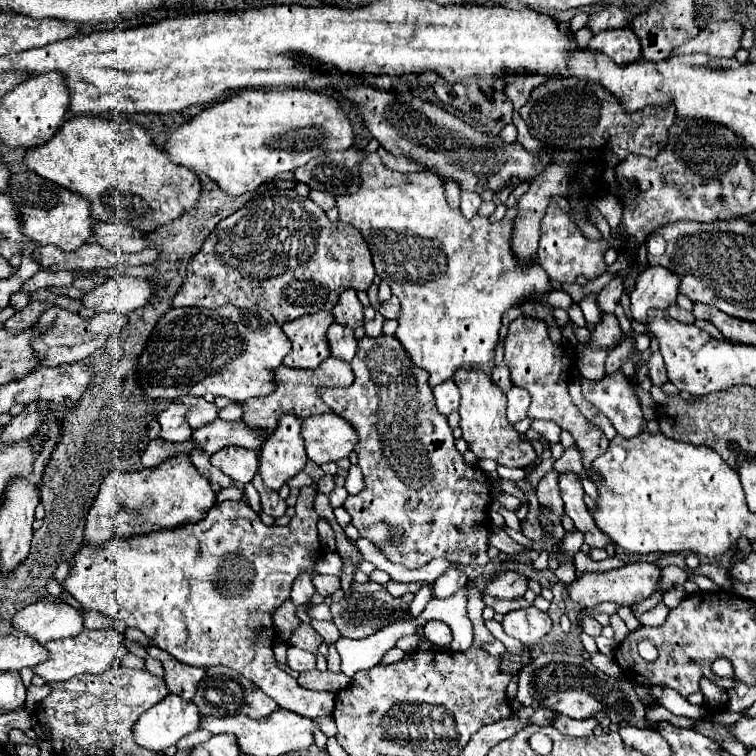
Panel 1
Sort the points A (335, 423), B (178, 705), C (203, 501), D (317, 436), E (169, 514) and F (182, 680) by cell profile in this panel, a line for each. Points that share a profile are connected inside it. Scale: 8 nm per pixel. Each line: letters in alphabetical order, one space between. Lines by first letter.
A D
B
C E
F

